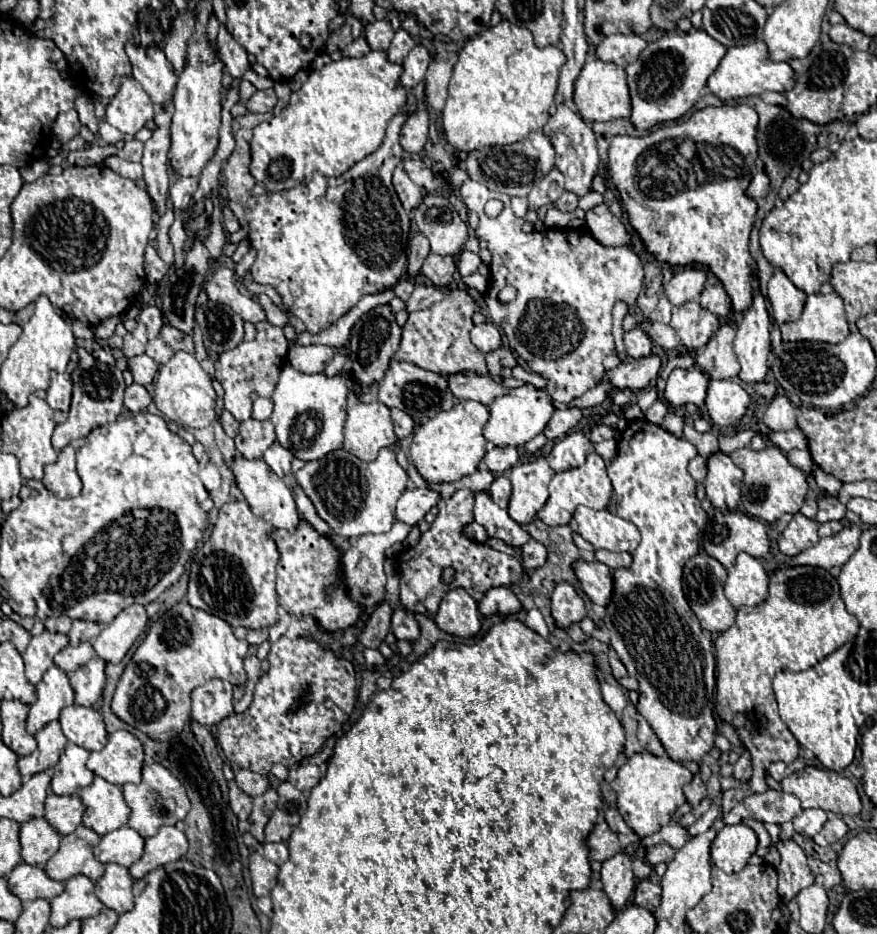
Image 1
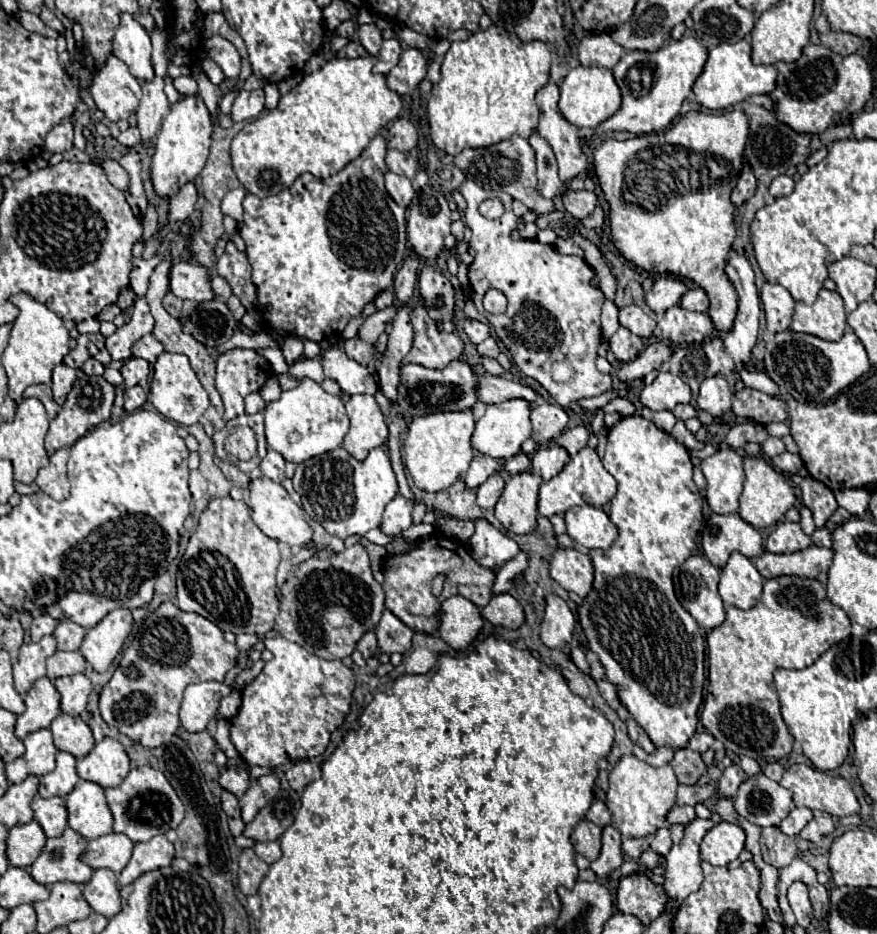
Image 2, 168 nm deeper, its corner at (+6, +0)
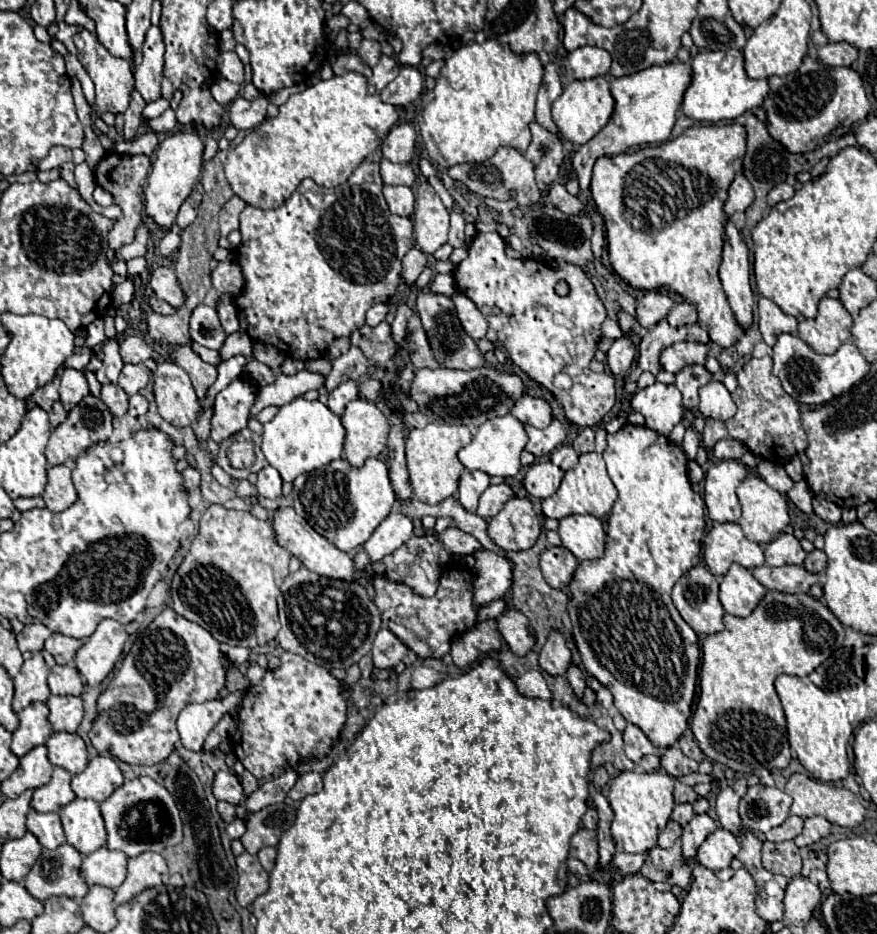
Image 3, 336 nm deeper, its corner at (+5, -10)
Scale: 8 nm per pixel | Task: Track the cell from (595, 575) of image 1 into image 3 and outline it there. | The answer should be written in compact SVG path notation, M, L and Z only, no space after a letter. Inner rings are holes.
M548 547L540 557L540 569L544 579L554 589L564 589L572 583L578 567L578 559L566 551L566 547Z

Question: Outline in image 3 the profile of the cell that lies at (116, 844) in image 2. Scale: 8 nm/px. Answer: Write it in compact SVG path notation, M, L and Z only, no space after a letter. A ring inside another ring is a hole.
M100 847L82 861L80 875L88 885L104 885L116 889L126 879L126 861L128 857L122 851L112 851Z

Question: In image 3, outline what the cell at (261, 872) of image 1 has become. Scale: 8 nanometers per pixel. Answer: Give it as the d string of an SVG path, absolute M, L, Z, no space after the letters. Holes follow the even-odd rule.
M242 853L240 857L236 857L236 871L238 871L236 899L242 907L250 905L258 895L268 891L268 873L258 863L258 857Z

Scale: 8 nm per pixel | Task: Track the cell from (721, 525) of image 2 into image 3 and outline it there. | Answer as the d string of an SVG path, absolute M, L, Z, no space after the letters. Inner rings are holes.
M714 523L704 539L704 561L716 577L724 577L732 563L754 569L764 563L758 543L746 539L738 523Z

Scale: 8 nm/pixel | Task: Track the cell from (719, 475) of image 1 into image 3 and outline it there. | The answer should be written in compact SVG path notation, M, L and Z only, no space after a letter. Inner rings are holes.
M726 459L718 465L712 465L706 471L704 503L708 507L708 517L712 521L736 523L740 519L740 503L736 497L736 487L744 481L746 475L748 469L734 459Z

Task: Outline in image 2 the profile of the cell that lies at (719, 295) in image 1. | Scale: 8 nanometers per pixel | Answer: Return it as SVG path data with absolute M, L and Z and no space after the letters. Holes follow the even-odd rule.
M689 289L683 297L681 297L681 307L687 309L687 311L699 311L699 313L705 313L707 307L709 307L709 299L707 299L707 293L703 289Z

